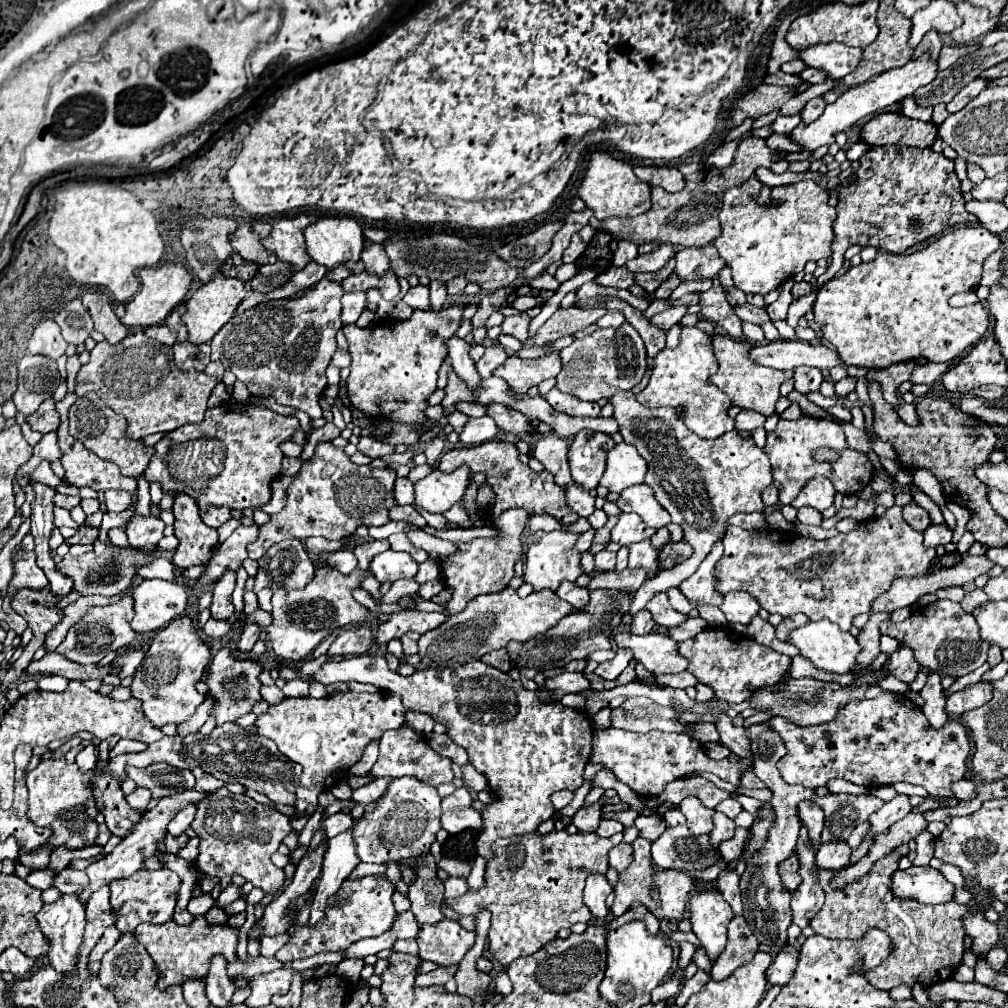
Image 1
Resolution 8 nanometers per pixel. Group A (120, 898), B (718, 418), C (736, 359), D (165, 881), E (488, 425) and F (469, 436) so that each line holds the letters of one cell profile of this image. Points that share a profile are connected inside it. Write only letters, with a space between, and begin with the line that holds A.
A D
B
C
E F

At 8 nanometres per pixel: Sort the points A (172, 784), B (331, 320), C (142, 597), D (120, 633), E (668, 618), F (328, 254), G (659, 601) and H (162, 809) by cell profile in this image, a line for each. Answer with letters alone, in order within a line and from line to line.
A
B
C
D
E G
F
H

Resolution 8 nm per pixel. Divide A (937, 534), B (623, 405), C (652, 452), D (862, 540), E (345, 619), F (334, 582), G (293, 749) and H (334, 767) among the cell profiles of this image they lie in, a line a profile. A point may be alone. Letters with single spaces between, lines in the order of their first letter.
A
B C
D
E F
G H

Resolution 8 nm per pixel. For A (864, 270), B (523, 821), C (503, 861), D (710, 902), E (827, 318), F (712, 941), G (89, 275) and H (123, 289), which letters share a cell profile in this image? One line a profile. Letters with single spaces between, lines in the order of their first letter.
A E
B
C
D F
G H

